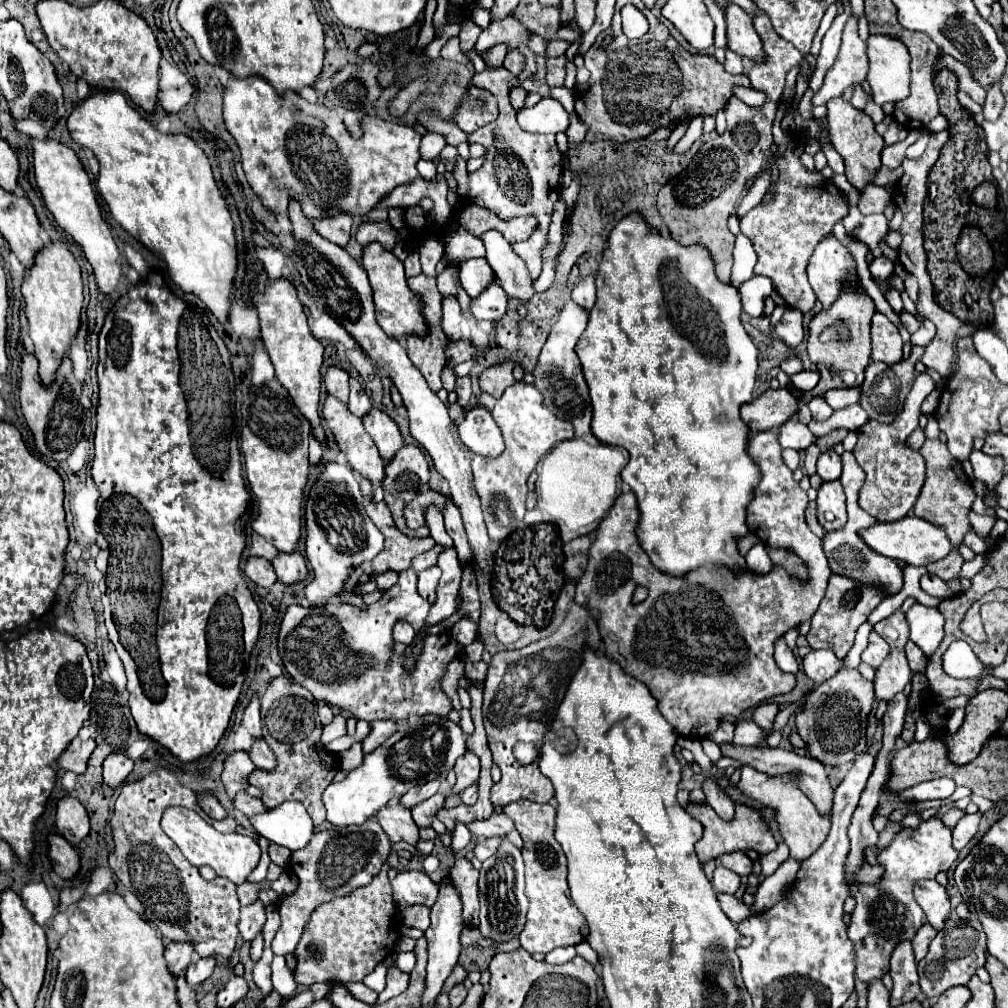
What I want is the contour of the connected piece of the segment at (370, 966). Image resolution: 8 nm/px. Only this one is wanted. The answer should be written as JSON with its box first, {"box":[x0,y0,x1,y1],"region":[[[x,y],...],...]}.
{"box":[294,864,400,986],"region":[[[384,864],[372,884],[356,890],[356,894],[350,894],[348,898],[336,898],[336,902],[328,902],[316,908],[294,952],[298,958],[298,984],[310,986],[330,980],[362,982],[380,962],[386,960],[390,952],[394,952],[400,938],[400,912],[392,900],[392,888],[386,874],[388,868],[390,866]]]}

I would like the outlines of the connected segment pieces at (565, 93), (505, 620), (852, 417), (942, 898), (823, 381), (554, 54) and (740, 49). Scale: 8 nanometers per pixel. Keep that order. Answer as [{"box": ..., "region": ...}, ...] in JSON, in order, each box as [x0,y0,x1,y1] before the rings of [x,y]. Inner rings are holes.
[{"box":[550,86,574,114],"region":[[[565,86],[550,88],[550,98],[562,102],[562,106],[574,114],[574,91],[567,89]]]},{"box":[496,614,520,644],"region":[[[502,614],[496,622],[496,638],[502,642],[502,644],[510,644],[510,642],[516,642],[520,638],[520,626],[508,618],[508,614]]]},{"box":[810,404,868,436],"region":[[[852,404],[844,410],[836,410],[826,422],[822,422],[818,428],[810,428],[816,436],[826,434],[834,428],[846,428],[846,430],[858,430],[868,420],[868,414],[860,404]]]},{"box":[916,880,950,930],"region":[[[920,880],[916,882],[916,902],[922,906],[928,922],[936,930],[942,930],[950,914],[950,896],[946,894],[946,888],[936,880]]]},{"box":[808,282,876,398],"region":[[[848,282],[848,286],[842,286],[842,292],[838,300],[828,310],[820,310],[814,314],[814,318],[808,324],[808,356],[812,364],[818,366],[820,382],[814,390],[810,390],[812,398],[824,394],[832,388],[844,388],[844,386],[862,386],[864,382],[864,370],[872,360],[872,348],[870,348],[870,320],[876,312],[874,300],[868,296],[868,292]],[[840,372],[854,372],[856,380],[846,382],[840,378]]]},{"box":[546,40,568,58],"region":[[[552,40],[546,46],[546,56],[548,58],[558,58],[558,56],[566,54],[566,48],[568,48],[568,42],[564,42],[564,40]]]},{"box":[724,2,762,58],"region":[[[726,2],[724,16],[726,16],[726,28],[728,28],[726,32],[728,48],[740,56],[762,58],[762,42],[754,30],[752,18],[732,2]]]}]

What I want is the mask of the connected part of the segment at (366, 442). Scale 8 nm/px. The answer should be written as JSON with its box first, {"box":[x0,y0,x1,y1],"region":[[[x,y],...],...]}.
{"box":[322,394,384,482],"region":[[[332,394],[326,396],[322,414],[338,442],[338,448],[346,454],[350,466],[368,480],[380,482],[384,478],[384,462],[376,446],[372,446],[372,438],[368,438],[362,420],[356,418],[348,410],[348,406]]]}

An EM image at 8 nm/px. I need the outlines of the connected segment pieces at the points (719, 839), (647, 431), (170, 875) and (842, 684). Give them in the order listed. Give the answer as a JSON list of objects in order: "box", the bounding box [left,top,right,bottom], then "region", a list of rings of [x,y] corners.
[{"box":[686,804,776,862],"region":[[[688,804],[686,812],[696,818],[702,826],[704,826],[704,834],[702,838],[696,842],[696,854],[700,858],[700,862],[708,862],[708,860],[716,860],[720,858],[722,854],[730,854],[730,852],[748,852],[748,850],[754,850],[758,854],[768,854],[772,850],[776,850],[776,840],[774,836],[770,834],[768,826],[764,826],[764,820],[758,816],[756,810],[748,808],[748,806],[736,806],[736,816],[732,822],[724,822],[716,816],[716,812],[708,806],[708,804]]]},{"box":[576,212,760,574],"region":[[[640,212],[626,214],[612,230],[608,238],[608,246],[602,254],[598,272],[596,272],[596,292],[598,300],[596,306],[590,310],[588,328],[580,336],[576,344],[576,356],[580,360],[584,378],[590,388],[592,398],[592,432],[594,436],[610,446],[624,446],[630,454],[628,466],[622,470],[622,480],[632,488],[632,492],[638,498],[640,506],[640,526],[638,526],[638,538],[644,546],[644,552],[650,556],[652,564],[666,572],[666,574],[686,574],[688,570],[694,570],[698,566],[728,566],[734,570],[744,570],[746,562],[744,556],[738,554],[736,538],[748,534],[746,526],[746,506],[752,500],[752,490],[756,482],[760,482],[758,466],[748,460],[746,454],[746,442],[748,442],[748,428],[740,420],[740,406],[746,402],[752,402],[752,390],[756,382],[756,370],[758,370],[758,348],[750,340],[748,332],[742,328],[740,314],[742,314],[742,300],[738,288],[732,284],[724,284],[718,280],[714,272],[714,260],[712,254],[702,244],[682,246],[674,238],[664,238],[658,230],[650,228],[648,222]]]},{"box":[108,766,240,960],"region":[[[156,766],[154,772],[146,774],[140,780],[134,782],[126,782],[120,786],[120,796],[116,798],[114,804],[114,814],[110,818],[110,826],[112,826],[112,840],[114,840],[114,852],[108,858],[108,866],[114,870],[116,878],[132,892],[136,894],[136,898],[142,902],[144,906],[144,918],[166,938],[172,942],[192,942],[194,950],[198,956],[210,956],[210,958],[224,958],[230,960],[232,952],[236,948],[236,938],[238,938],[238,930],[236,930],[236,922],[238,922],[238,914],[240,914],[240,904],[238,904],[238,896],[236,896],[236,886],[232,882],[228,882],[228,878],[216,878],[212,882],[206,882],[200,874],[198,868],[192,866],[178,850],[178,846],[174,842],[170,842],[170,838],[162,832],[160,828],[160,818],[164,814],[164,810],[168,806],[186,806],[192,810],[198,810],[198,814],[212,824],[218,832],[233,833],[236,830],[236,820],[234,818],[224,818],[224,820],[212,820],[208,814],[204,814],[198,806],[196,806],[196,794],[182,786],[174,772],[170,768],[162,768]]]},{"box":[796,668,874,766],"region":[[[842,668],[834,678],[816,686],[808,696],[804,710],[796,714],[798,734],[806,742],[810,756],[828,766],[856,760],[866,750],[866,716],[872,706],[874,686],[858,670]]]}]

